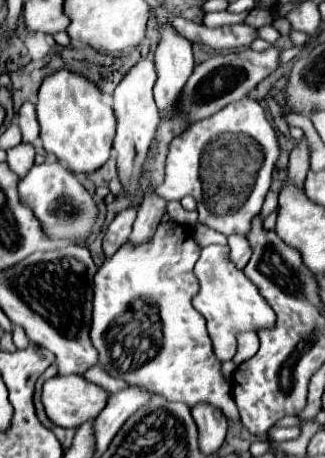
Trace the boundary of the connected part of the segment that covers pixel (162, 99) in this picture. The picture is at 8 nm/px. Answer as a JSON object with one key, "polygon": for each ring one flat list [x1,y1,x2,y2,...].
{"polygon":[[170,22,160,24,158,34,160,42,154,50,154,66,158,74,154,98,160,110,160,118,166,120,164,110,172,108,172,102,176,102,176,94,180,94,184,82,190,78,194,56,190,40,178,34]]}

